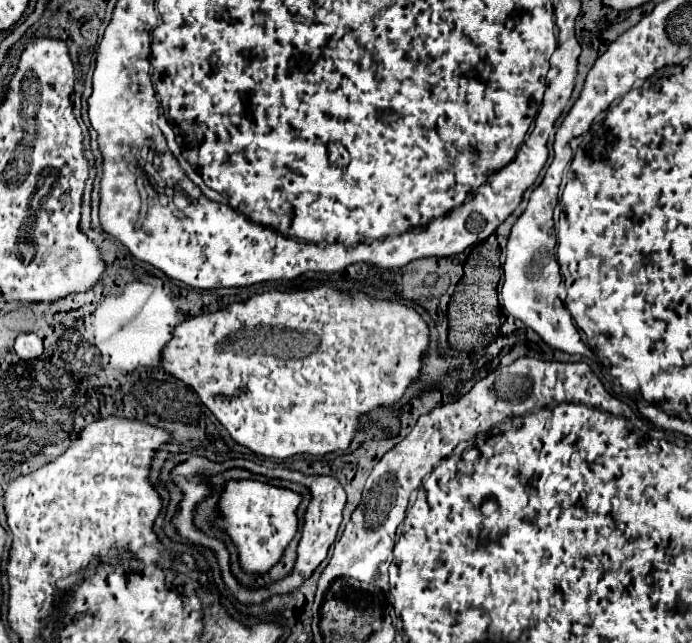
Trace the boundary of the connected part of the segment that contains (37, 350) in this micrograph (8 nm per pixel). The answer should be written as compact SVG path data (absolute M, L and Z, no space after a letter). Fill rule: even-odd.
M34 333L18 335L16 343L14 343L14 351L24 361L38 359L42 355L42 339L38 335L34 335Z

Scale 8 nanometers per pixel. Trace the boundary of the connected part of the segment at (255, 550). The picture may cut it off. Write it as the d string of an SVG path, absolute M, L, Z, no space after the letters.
M230 481L220 499L222 519L216 521L216 527L228 531L240 551L240 563L250 573L270 571L272 565L282 557L284 547L296 535L296 507L300 497L292 491L278 489L274 485L262 483L262 489L252 489L252 483L260 481Z

